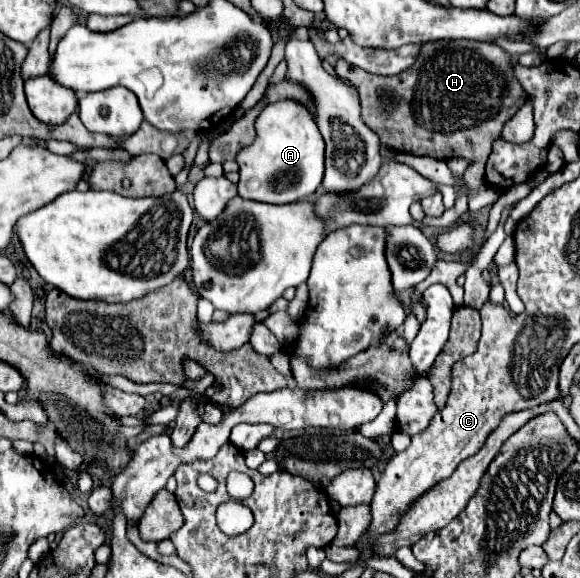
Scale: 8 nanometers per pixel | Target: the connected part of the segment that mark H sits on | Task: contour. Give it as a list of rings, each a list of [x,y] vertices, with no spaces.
[[[438,40],[420,44],[420,54],[416,62],[396,76],[378,76],[368,74],[356,66],[350,66],[344,60],[336,62],[338,76],[350,80],[360,92],[362,120],[364,124],[378,134],[380,142],[390,150],[430,156],[436,160],[466,158],[470,160],[468,170],[464,172],[464,182],[474,196],[476,190],[484,184],[484,166],[486,154],[490,154],[492,142],[500,136],[504,124],[524,106],[526,92],[514,74],[514,58],[496,44],[468,42],[468,40]]]

